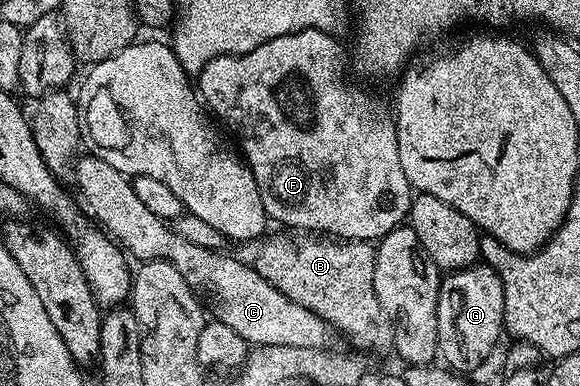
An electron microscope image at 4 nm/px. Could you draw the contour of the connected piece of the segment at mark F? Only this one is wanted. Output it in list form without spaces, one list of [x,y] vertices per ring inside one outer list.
[[[318,28],[304,29],[296,33],[288,33],[284,37],[276,37],[272,41],[264,41],[264,45],[256,45],[243,55],[221,55],[196,76],[196,87],[200,98],[207,108],[219,120],[230,126],[229,134],[238,138],[237,150],[249,167],[252,177],[256,177],[256,189],[260,189],[260,201],[264,201],[264,209],[271,220],[283,223],[286,227],[295,227],[298,233],[325,233],[339,241],[377,241],[383,239],[392,229],[403,226],[410,214],[412,188],[408,177],[404,177],[404,168],[400,165],[398,152],[398,134],[394,128],[395,116],[377,99],[358,87],[353,87],[346,80],[346,63],[342,60],[342,47],[329,31]]]

